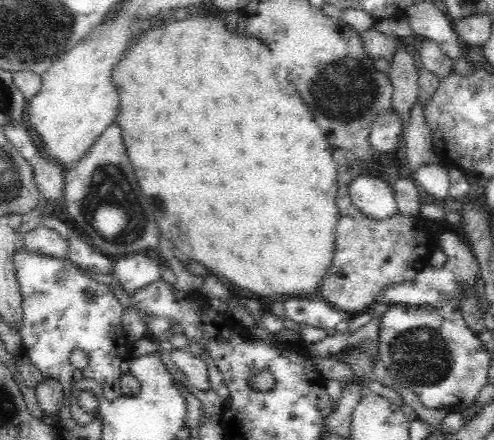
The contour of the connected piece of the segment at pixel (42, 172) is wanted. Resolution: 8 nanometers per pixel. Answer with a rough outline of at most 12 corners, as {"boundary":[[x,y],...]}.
{"boundary":[[43,153],[35,165],[41,197],[65,191],[65,167]]}

